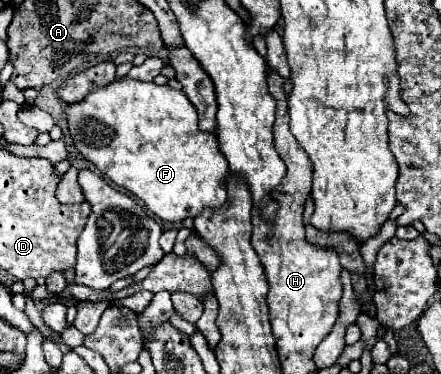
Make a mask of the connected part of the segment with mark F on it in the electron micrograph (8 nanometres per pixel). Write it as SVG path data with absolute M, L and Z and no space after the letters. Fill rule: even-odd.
M118 78L108 86L90 90L80 102L64 108L72 146L92 162L114 184L138 196L146 208L164 222L182 222L188 216L200 214L204 208L220 208L226 202L224 182L228 176L228 162L218 148L214 134L198 130L198 114L184 92L154 82L136 82Z

